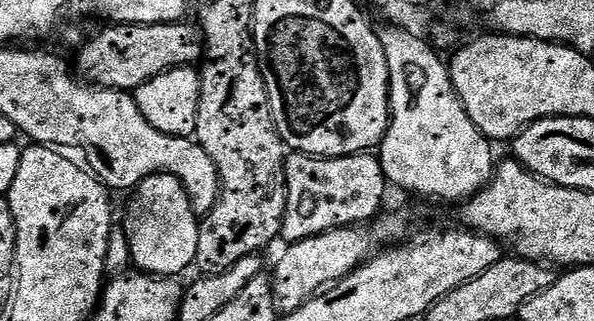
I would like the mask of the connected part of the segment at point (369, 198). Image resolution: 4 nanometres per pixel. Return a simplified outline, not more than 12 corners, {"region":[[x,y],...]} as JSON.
{"region":[[376,154],[285,161],[286,244],[382,214]]}

